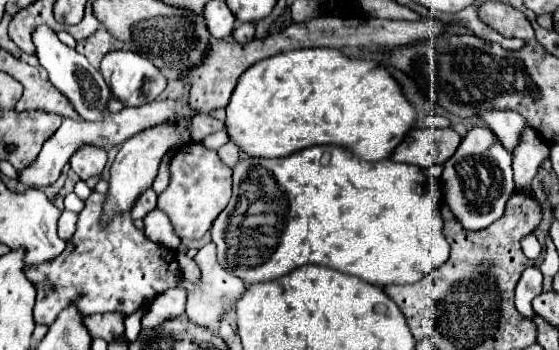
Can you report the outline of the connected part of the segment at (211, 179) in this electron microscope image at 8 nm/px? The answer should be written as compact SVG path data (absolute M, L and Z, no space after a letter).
M186 143L174 153L170 173L168 189L158 195L158 207L168 215L174 233L180 239L200 239L230 201L232 169L220 161L216 151L210 151L200 143Z

